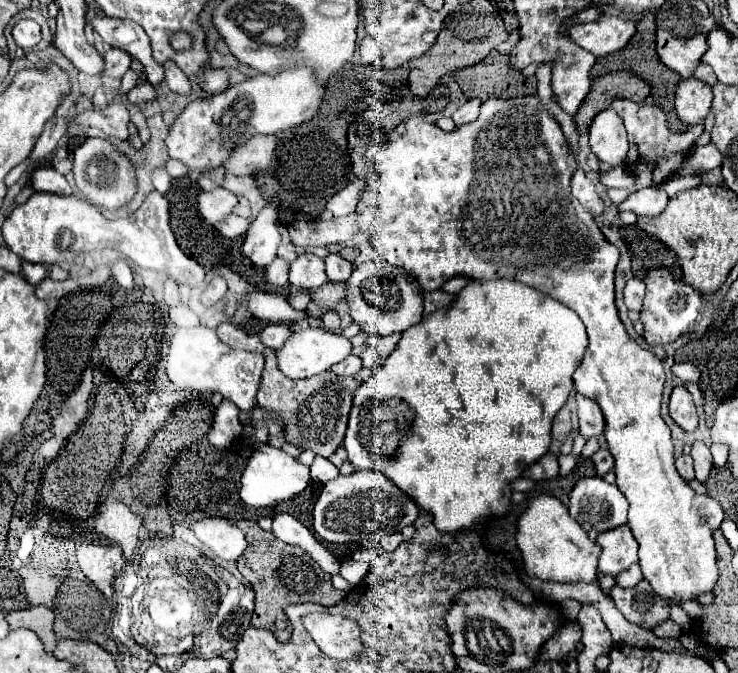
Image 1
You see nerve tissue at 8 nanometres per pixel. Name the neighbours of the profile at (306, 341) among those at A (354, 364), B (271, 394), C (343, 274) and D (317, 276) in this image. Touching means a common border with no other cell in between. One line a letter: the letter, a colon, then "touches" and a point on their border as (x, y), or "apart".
A: touches (341, 360)
B: touches (295, 378)
C: apart
D: apart

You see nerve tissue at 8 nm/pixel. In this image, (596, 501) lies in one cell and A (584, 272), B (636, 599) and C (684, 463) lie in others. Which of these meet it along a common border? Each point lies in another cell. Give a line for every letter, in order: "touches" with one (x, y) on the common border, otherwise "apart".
A: touches (626, 500)
B: apart
C: apart

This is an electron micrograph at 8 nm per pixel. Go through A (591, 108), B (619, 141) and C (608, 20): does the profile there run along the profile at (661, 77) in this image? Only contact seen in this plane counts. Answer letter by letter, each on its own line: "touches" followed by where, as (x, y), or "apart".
A: touches (631, 73)
B: apart
C: touches (623, 46)

